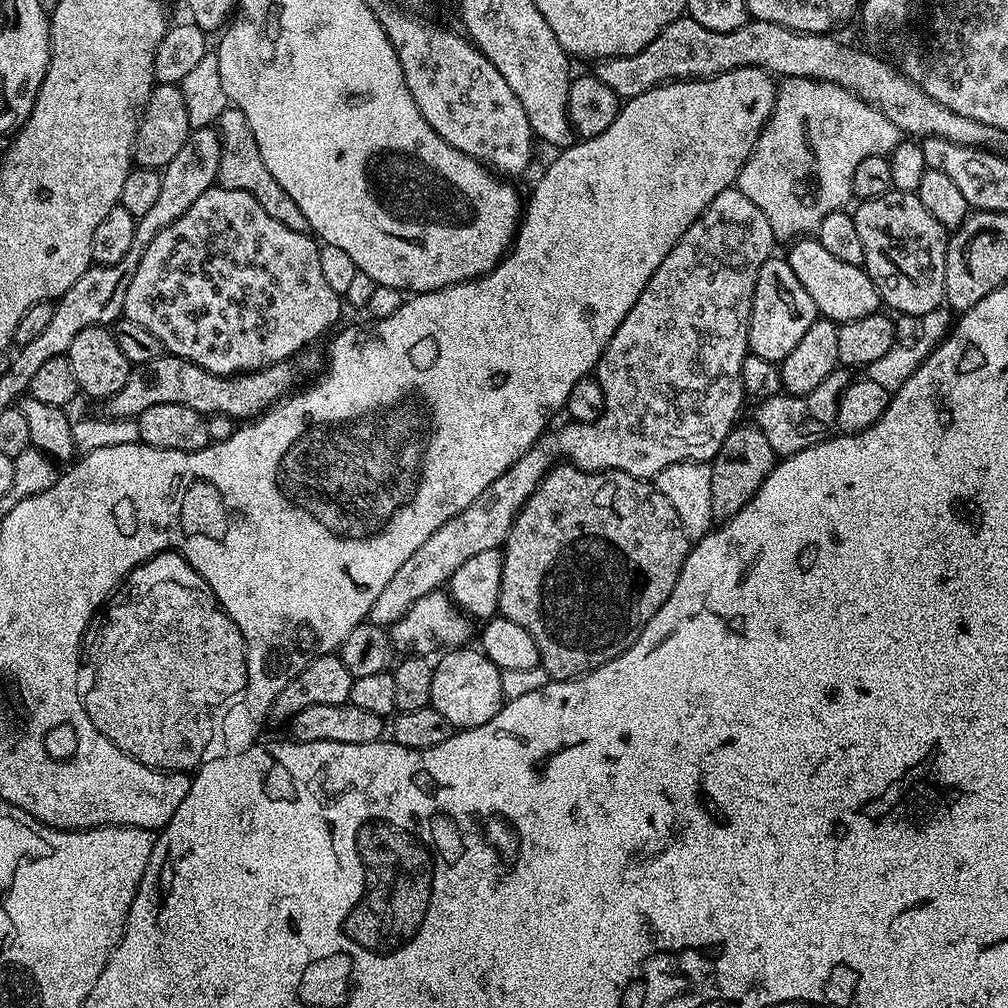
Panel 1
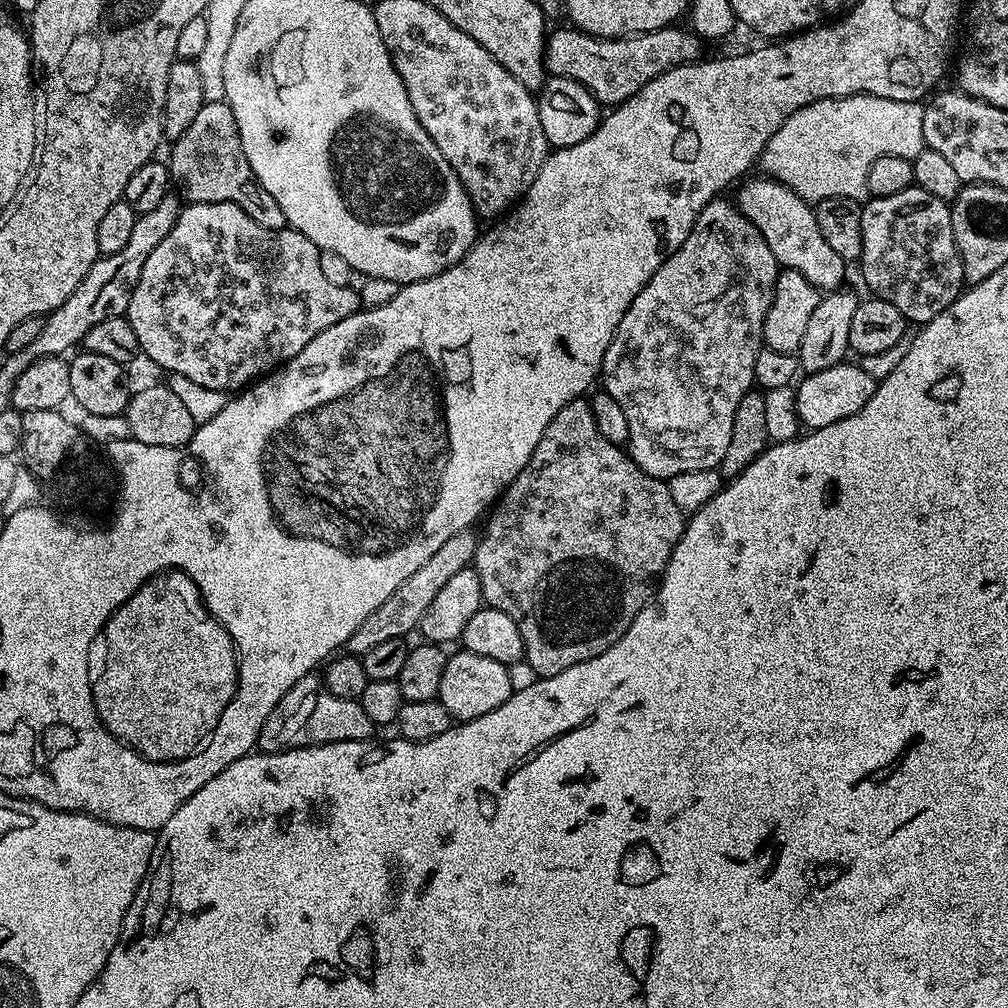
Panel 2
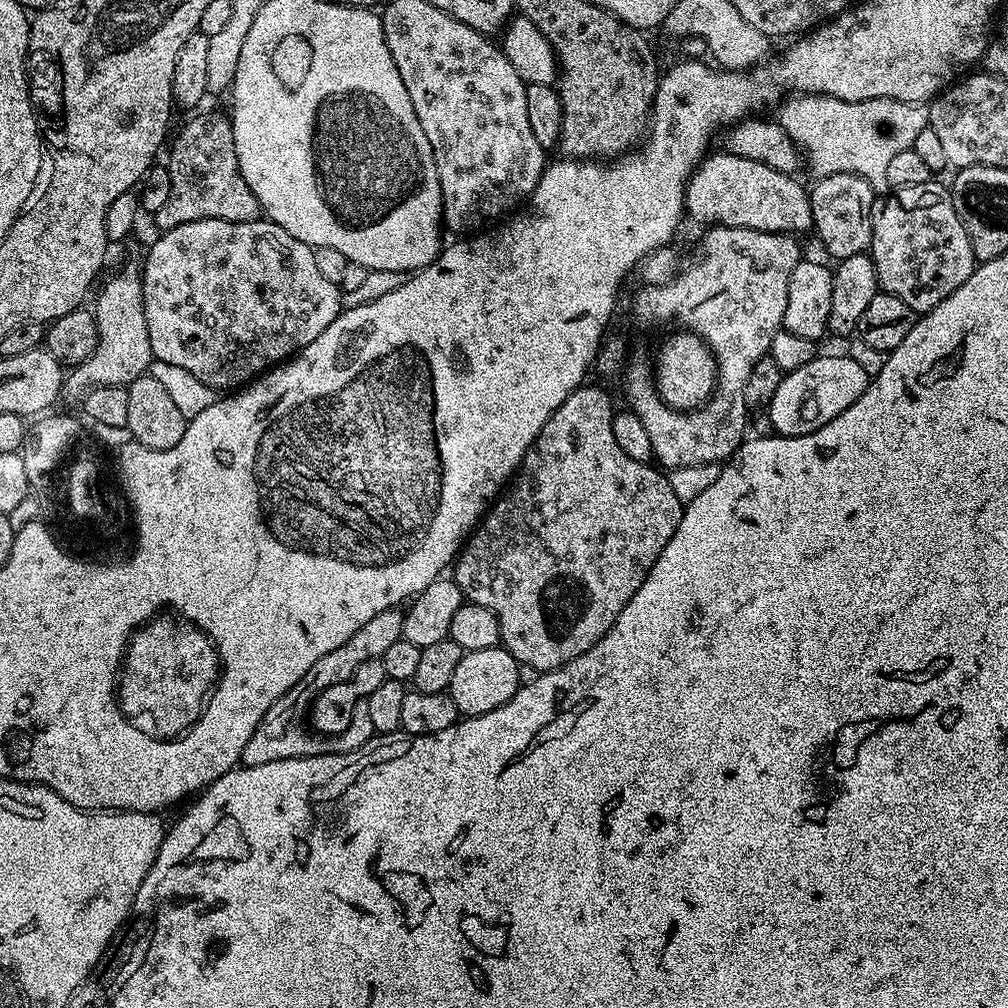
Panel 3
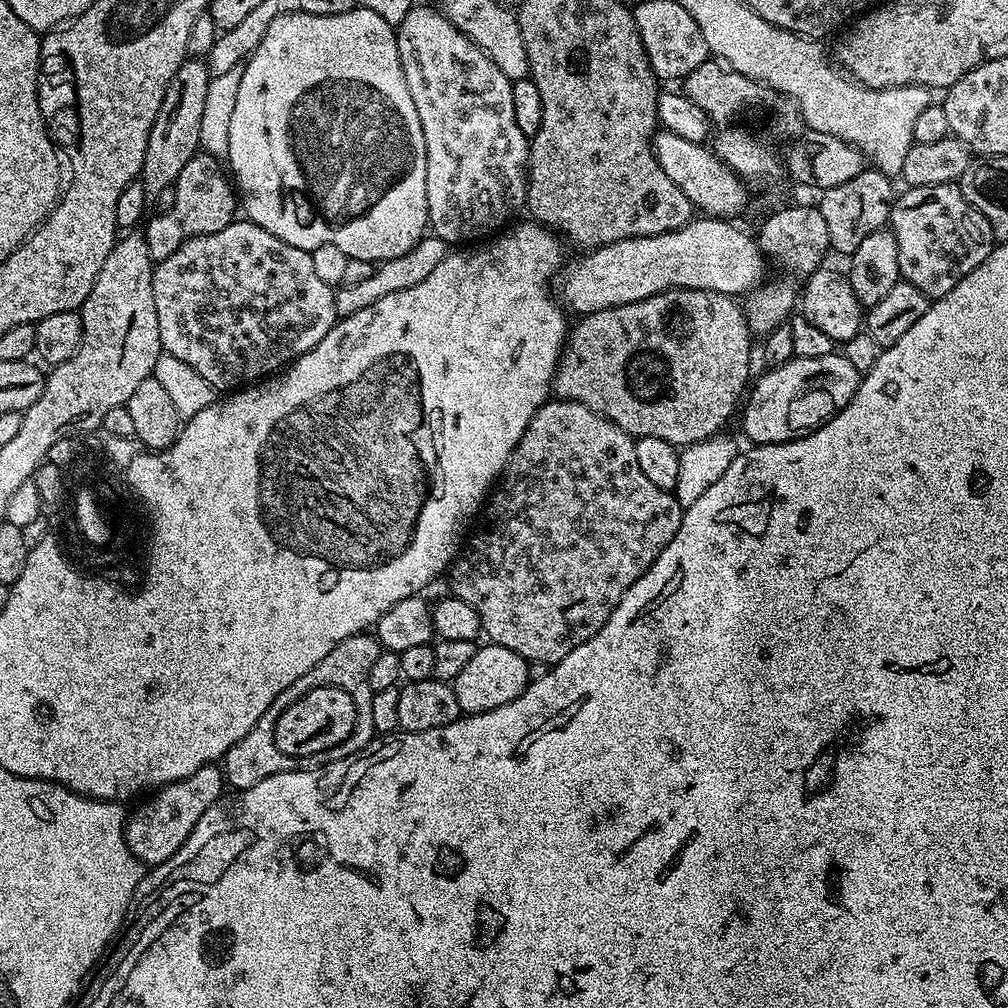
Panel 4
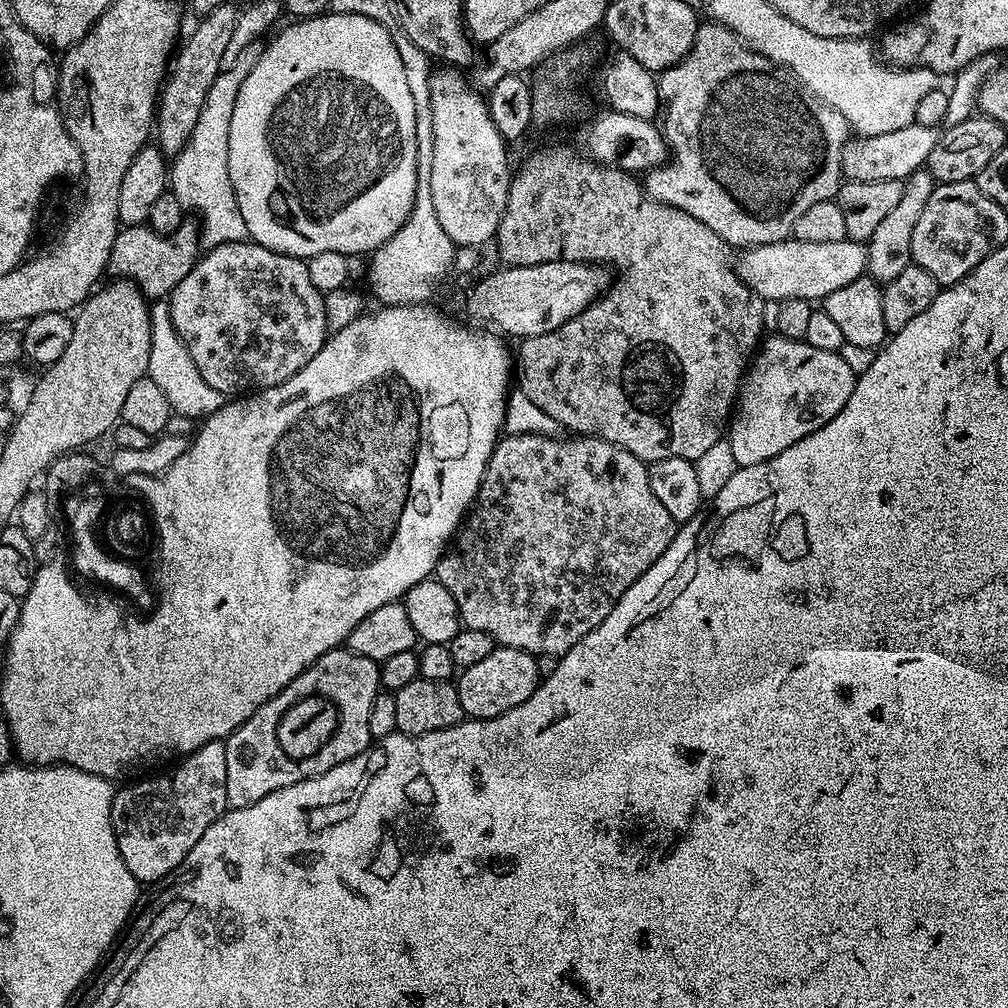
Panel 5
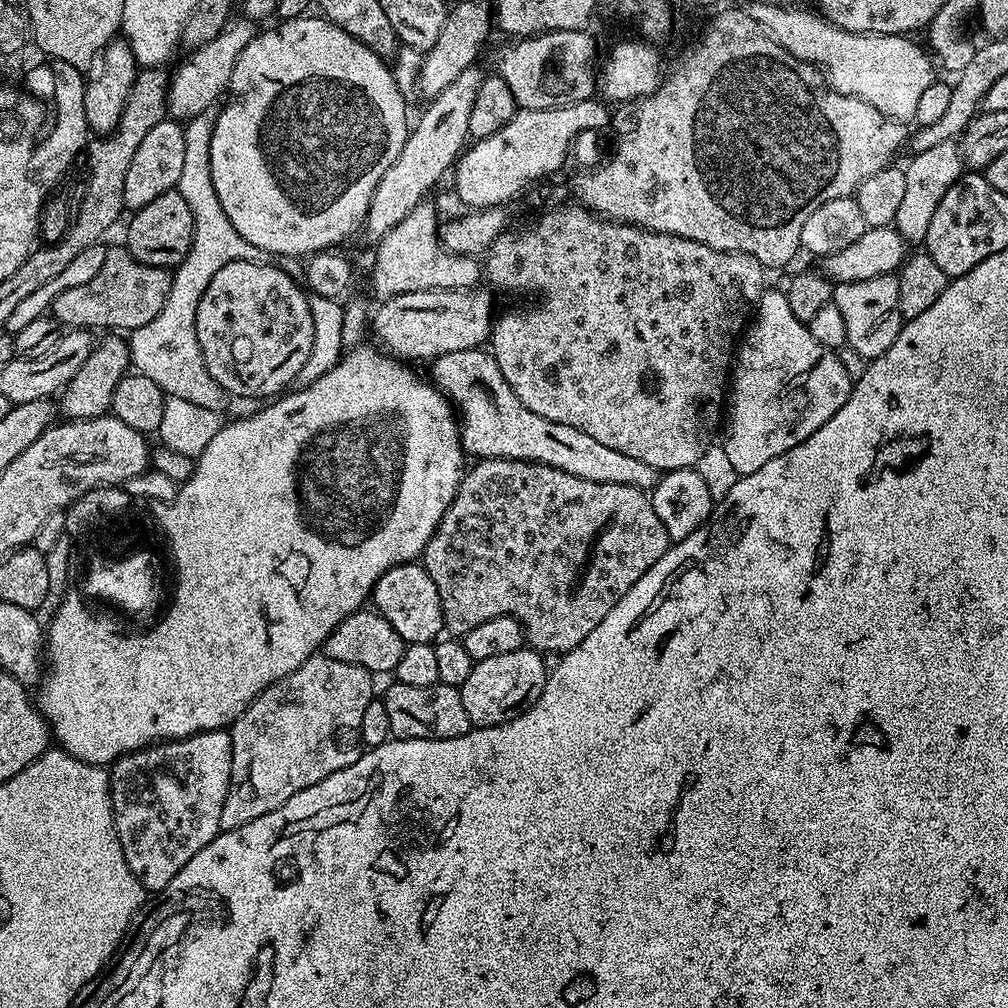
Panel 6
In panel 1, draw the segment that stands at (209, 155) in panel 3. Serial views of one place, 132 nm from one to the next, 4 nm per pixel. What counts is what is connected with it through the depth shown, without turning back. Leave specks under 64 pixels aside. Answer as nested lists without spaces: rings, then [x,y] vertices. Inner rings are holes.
[[[231,106],[225,108],[218,121],[218,131],[220,134],[220,161],[218,162],[216,184],[226,190],[243,190],[255,198],[258,206],[262,206],[262,210],[266,210],[266,214],[270,214],[270,218],[282,222],[282,226],[290,226],[290,230],[308,232],[306,214],[302,214],[302,210],[294,202],[294,198],[290,198],[290,194],[286,194],[286,190],[282,190],[282,186],[278,186],[278,182],[274,182],[274,174],[270,174],[270,170],[266,170],[266,162],[262,162],[262,154],[258,154],[258,142],[254,142],[254,134],[246,122],[246,114],[242,114],[242,110]]]

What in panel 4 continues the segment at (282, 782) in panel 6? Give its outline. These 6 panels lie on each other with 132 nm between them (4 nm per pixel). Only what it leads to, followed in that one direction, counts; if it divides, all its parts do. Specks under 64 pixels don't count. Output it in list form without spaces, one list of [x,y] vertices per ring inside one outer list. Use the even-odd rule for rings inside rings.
[[[375,635],[351,636],[338,642],[338,646],[334,646],[334,650],[330,650],[330,654],[326,654],[326,658],[322,658],[322,662],[318,662],[318,666],[314,666],[314,670],[310,670],[310,674],[302,674],[302,678],[298,678],[298,682],[290,682],[290,686],[286,686],[286,690],[282,690],[282,694],[278,694],[278,698],[274,698],[274,702],[270,702],[266,714],[262,714],[262,718],[258,718],[258,722],[254,722],[254,730],[250,730],[250,734],[246,734],[246,738],[234,742],[234,746],[230,746],[230,750],[225,754],[222,771],[227,787],[232,790],[249,788],[262,782],[262,778],[270,778],[270,774],[314,770],[361,752],[377,735],[374,718],[370,715],[370,702],[373,694],[370,686],[370,666],[374,666],[381,650],[380,641],[376,639]],[[322,686],[341,688],[346,690],[346,694],[350,694],[350,698],[354,698],[356,725],[350,738],[346,738],[338,746],[318,754],[309,756],[282,754],[282,750],[278,750],[278,746],[274,742],[274,726],[278,722],[282,710],[286,710],[291,704],[298,702],[298,698],[302,698],[302,694],[306,694],[312,688],[321,688]]]

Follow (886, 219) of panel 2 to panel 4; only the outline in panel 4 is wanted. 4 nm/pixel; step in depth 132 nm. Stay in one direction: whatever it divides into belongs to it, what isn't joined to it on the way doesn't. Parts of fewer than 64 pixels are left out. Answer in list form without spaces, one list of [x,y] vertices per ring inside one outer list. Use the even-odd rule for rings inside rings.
[[[955,183],[935,184],[934,186],[905,187],[904,193],[897,195],[892,201],[892,212],[888,215],[890,231],[894,234],[894,242],[898,242],[898,266],[900,279],[910,282],[910,286],[918,286],[929,301],[939,300],[941,296],[950,294],[954,286],[970,270],[974,270],[991,254],[994,237],[990,230],[990,222],[964,200],[959,187]]]

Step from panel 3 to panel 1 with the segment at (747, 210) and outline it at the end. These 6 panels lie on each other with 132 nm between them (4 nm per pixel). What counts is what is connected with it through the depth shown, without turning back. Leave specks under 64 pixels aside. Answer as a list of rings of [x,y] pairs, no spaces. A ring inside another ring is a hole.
[[[796,238],[791,241],[792,249],[786,253],[790,270],[794,270],[798,282],[806,289],[806,294],[814,298],[817,313],[825,320],[834,320],[837,325],[845,324],[866,314],[874,314],[882,304],[879,290],[861,266],[850,266],[822,250],[822,242],[814,238]]]

